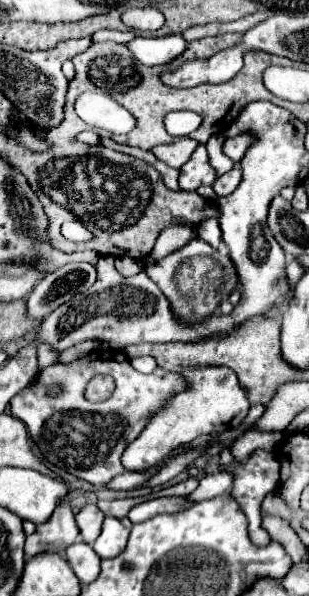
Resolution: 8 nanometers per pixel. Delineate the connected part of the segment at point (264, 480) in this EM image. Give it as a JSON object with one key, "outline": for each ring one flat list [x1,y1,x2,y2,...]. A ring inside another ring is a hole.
{"outline":[[256,450,245,464,233,462,227,470,235,476,233,498,235,498,235,502,239,504,239,508,243,510,243,514,249,520,251,542,255,546,267,546,271,542,271,536,267,534,267,530,261,528,261,502,263,502,265,494,269,494,277,486,277,474,279,474,279,460,277,460,277,456,273,452]]}

